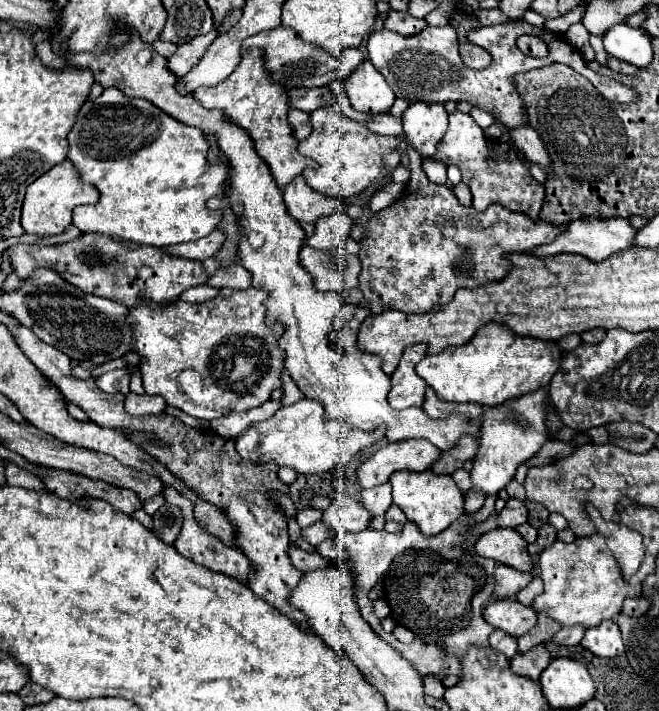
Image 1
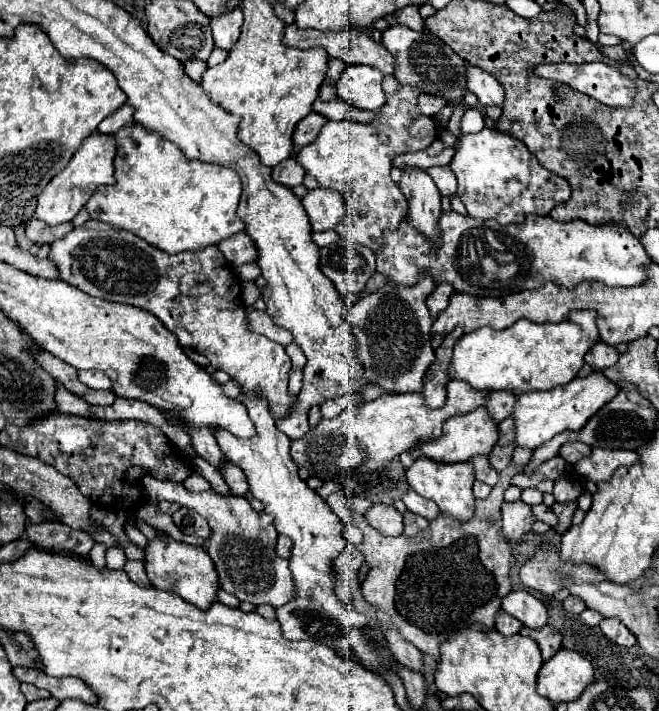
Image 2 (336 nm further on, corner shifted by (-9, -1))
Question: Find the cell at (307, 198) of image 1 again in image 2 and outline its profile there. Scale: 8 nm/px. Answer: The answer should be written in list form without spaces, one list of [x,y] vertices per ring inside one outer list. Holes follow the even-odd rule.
[[[286,158],[282,164],[272,168],[272,180],[278,184],[284,184],[288,188],[302,184],[304,174],[306,174],[306,170],[294,158]]]

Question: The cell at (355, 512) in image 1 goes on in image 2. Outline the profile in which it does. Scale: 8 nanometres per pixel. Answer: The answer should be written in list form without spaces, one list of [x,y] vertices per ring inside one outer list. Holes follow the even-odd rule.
[[[374,504],[364,516],[370,526],[374,526],[376,530],[380,530],[386,536],[400,536],[404,532],[402,514],[394,506]]]

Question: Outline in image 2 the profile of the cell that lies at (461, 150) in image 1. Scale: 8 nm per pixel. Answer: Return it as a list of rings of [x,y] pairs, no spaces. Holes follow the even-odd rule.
[[[492,128],[462,136],[462,144],[452,158],[450,168],[458,178],[456,194],[464,202],[468,214],[482,220],[494,218],[500,224],[522,222],[528,212],[548,216],[554,206],[566,202],[572,194],[568,180],[542,168],[520,140]]]

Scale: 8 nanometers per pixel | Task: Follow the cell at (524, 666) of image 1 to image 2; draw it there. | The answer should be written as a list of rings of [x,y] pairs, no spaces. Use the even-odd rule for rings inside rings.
[[[544,626],[544,628],[538,628],[538,630],[522,628],[520,634],[522,636],[530,636],[530,638],[534,638],[538,642],[544,660],[554,656],[554,652],[562,648],[562,634],[554,626]]]

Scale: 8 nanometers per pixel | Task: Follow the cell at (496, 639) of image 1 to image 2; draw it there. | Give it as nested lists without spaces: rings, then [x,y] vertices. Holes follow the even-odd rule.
[[[498,612],[498,616],[496,616],[496,630],[500,632],[500,634],[504,634],[504,636],[514,636],[514,634],[518,634],[520,632],[520,628],[522,628],[522,622],[520,620],[514,620],[514,616],[508,616],[506,612]]]

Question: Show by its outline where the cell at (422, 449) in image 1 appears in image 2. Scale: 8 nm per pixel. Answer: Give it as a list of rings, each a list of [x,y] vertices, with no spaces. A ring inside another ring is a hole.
[[[476,408],[474,412],[468,414],[458,414],[450,420],[446,420],[444,424],[444,432],[438,440],[432,440],[430,444],[422,444],[420,448],[414,448],[414,456],[426,454],[428,458],[436,460],[436,462],[468,462],[470,458],[478,456],[478,454],[486,454],[490,452],[490,448],[494,448],[494,440],[498,438],[498,424],[490,418],[488,410]]]

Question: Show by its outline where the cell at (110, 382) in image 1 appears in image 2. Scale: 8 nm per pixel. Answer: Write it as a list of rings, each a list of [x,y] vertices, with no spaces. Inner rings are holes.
[[[80,370],[78,380],[94,390],[108,390],[110,388],[110,378],[98,370]]]

